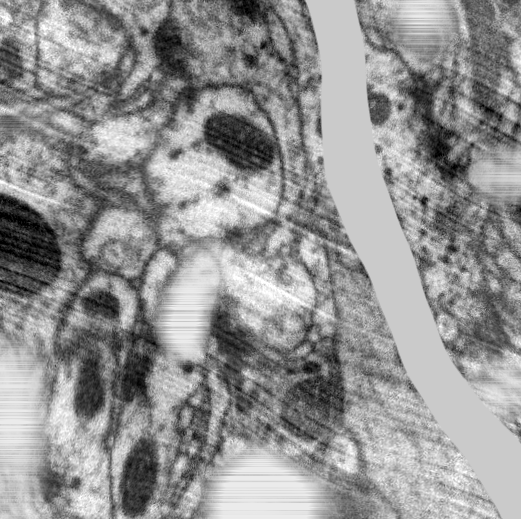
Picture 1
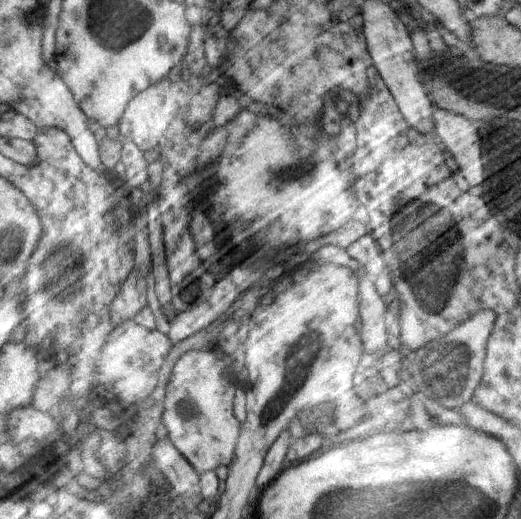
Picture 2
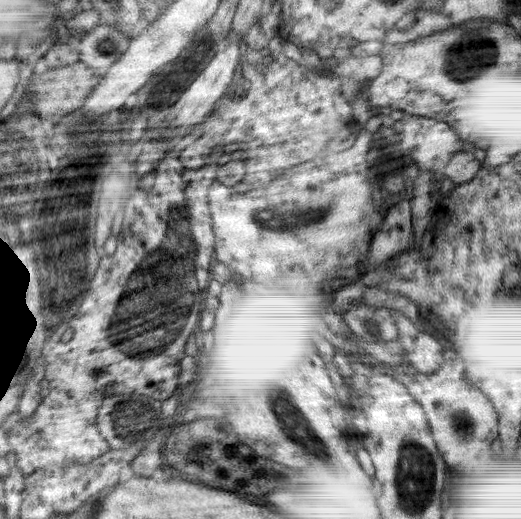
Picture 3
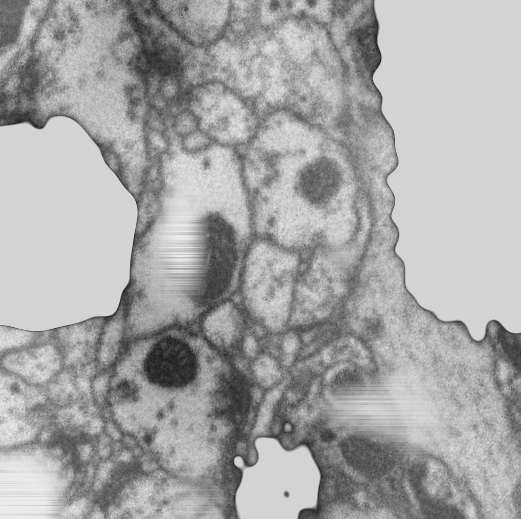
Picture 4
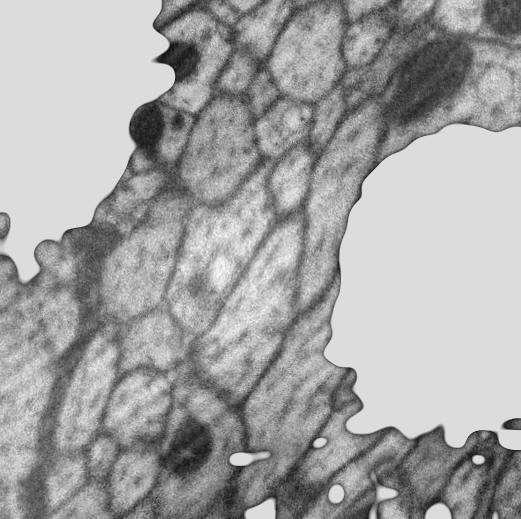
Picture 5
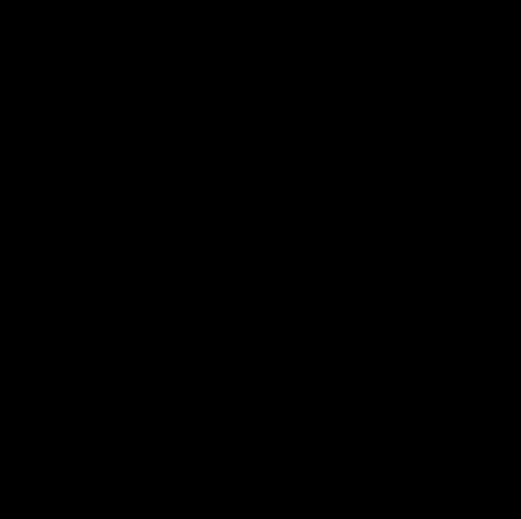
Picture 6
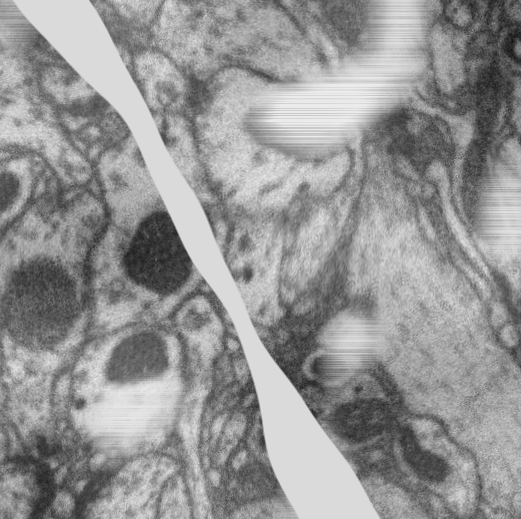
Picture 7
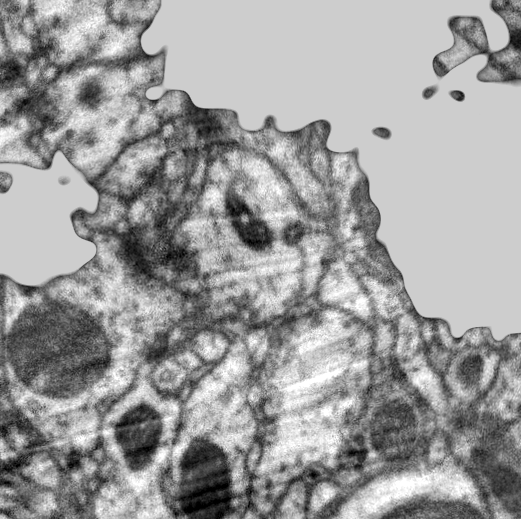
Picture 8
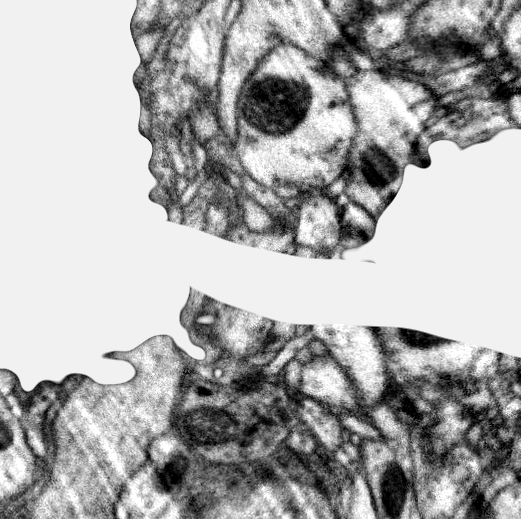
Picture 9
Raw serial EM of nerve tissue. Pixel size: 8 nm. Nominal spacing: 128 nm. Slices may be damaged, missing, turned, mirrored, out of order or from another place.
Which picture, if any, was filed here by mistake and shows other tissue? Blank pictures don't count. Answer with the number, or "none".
5

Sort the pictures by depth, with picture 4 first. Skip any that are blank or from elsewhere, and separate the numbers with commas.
4, 7, 9, 1, 8, 3, 2

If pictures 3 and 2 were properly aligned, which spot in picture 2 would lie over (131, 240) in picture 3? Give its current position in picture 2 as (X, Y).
(443, 184)

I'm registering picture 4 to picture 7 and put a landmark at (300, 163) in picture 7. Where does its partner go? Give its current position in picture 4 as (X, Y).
(313, 223)

